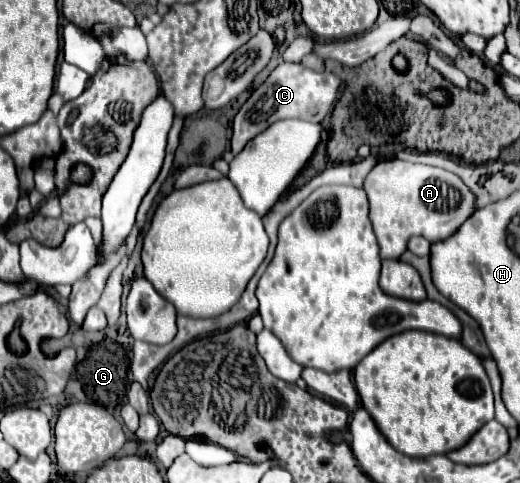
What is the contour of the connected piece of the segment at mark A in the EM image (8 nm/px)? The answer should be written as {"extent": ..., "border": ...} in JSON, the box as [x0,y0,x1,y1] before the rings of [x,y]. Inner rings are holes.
{"extent":[364,159,476,259],"border":[[[400,159],[378,163],[368,173],[364,181],[364,191],[370,201],[370,221],[374,225],[374,233],[380,245],[380,259],[400,259],[412,235],[420,235],[428,239],[430,243],[448,239],[476,211],[476,195],[456,173],[440,169],[440,167],[430,167],[430,165],[414,165],[414,163],[400,161]]]}

